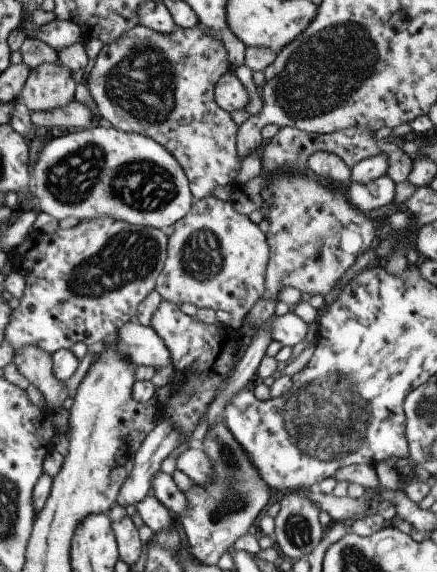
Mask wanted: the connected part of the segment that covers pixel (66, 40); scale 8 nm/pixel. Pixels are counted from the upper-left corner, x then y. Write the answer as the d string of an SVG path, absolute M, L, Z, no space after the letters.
M54 17L54 21L48 23L48 25L38 26L34 35L30 38L36 38L47 43L57 52L85 40L80 27L76 23L66 19L58 19L58 17Z

